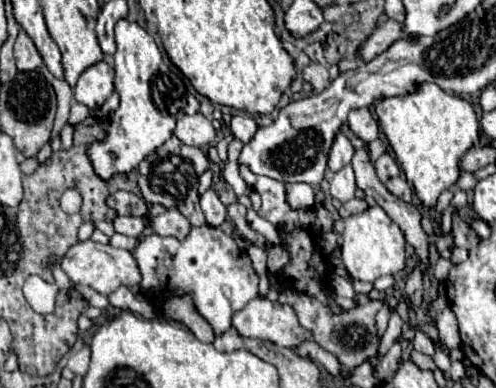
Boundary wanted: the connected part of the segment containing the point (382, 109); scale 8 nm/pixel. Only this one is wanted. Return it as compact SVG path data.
M421 83L413 93L377 101L375 113L397 163L407 181L415 187L417 197L425 207L435 207L439 193L455 185L461 155L479 139L475 109L465 99L445 93L439 85Z

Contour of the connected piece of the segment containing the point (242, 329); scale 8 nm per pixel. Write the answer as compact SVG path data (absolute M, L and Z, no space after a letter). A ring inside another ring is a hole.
M265 297L249 301L233 315L233 327L243 337L265 339L281 347L299 347L303 341L313 341L313 333L301 327L289 305L271 303Z

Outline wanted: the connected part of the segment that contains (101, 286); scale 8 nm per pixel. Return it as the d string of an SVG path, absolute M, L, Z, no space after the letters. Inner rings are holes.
M85 241L85 243L73 245L63 255L61 267L75 285L87 285L87 287L91 287L91 289L95 289L97 293L103 293L103 295L113 293L121 285L137 287L141 283L141 273L139 273L135 259L131 257L129 251L117 249L117 247L111 247L111 245L101 245L101 243L95 243L95 241Z

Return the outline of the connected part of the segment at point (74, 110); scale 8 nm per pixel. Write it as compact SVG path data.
M75 103L70 110L68 124L75 125L81 123L86 118L86 106L83 104Z

